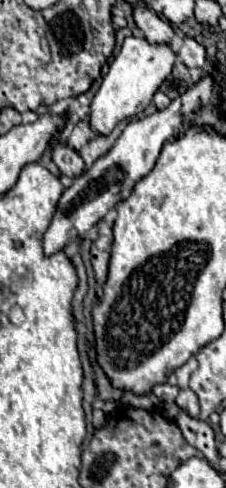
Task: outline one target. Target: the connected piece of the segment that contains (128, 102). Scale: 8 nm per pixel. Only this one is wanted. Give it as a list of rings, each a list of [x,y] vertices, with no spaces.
[[[127,36],[119,56],[109,66],[103,84],[91,102],[91,130],[95,130],[97,134],[109,134],[117,126],[117,122],[141,114],[151,104],[151,98],[161,82],[171,74],[173,62],[175,52],[167,44],[149,44],[145,38]]]

